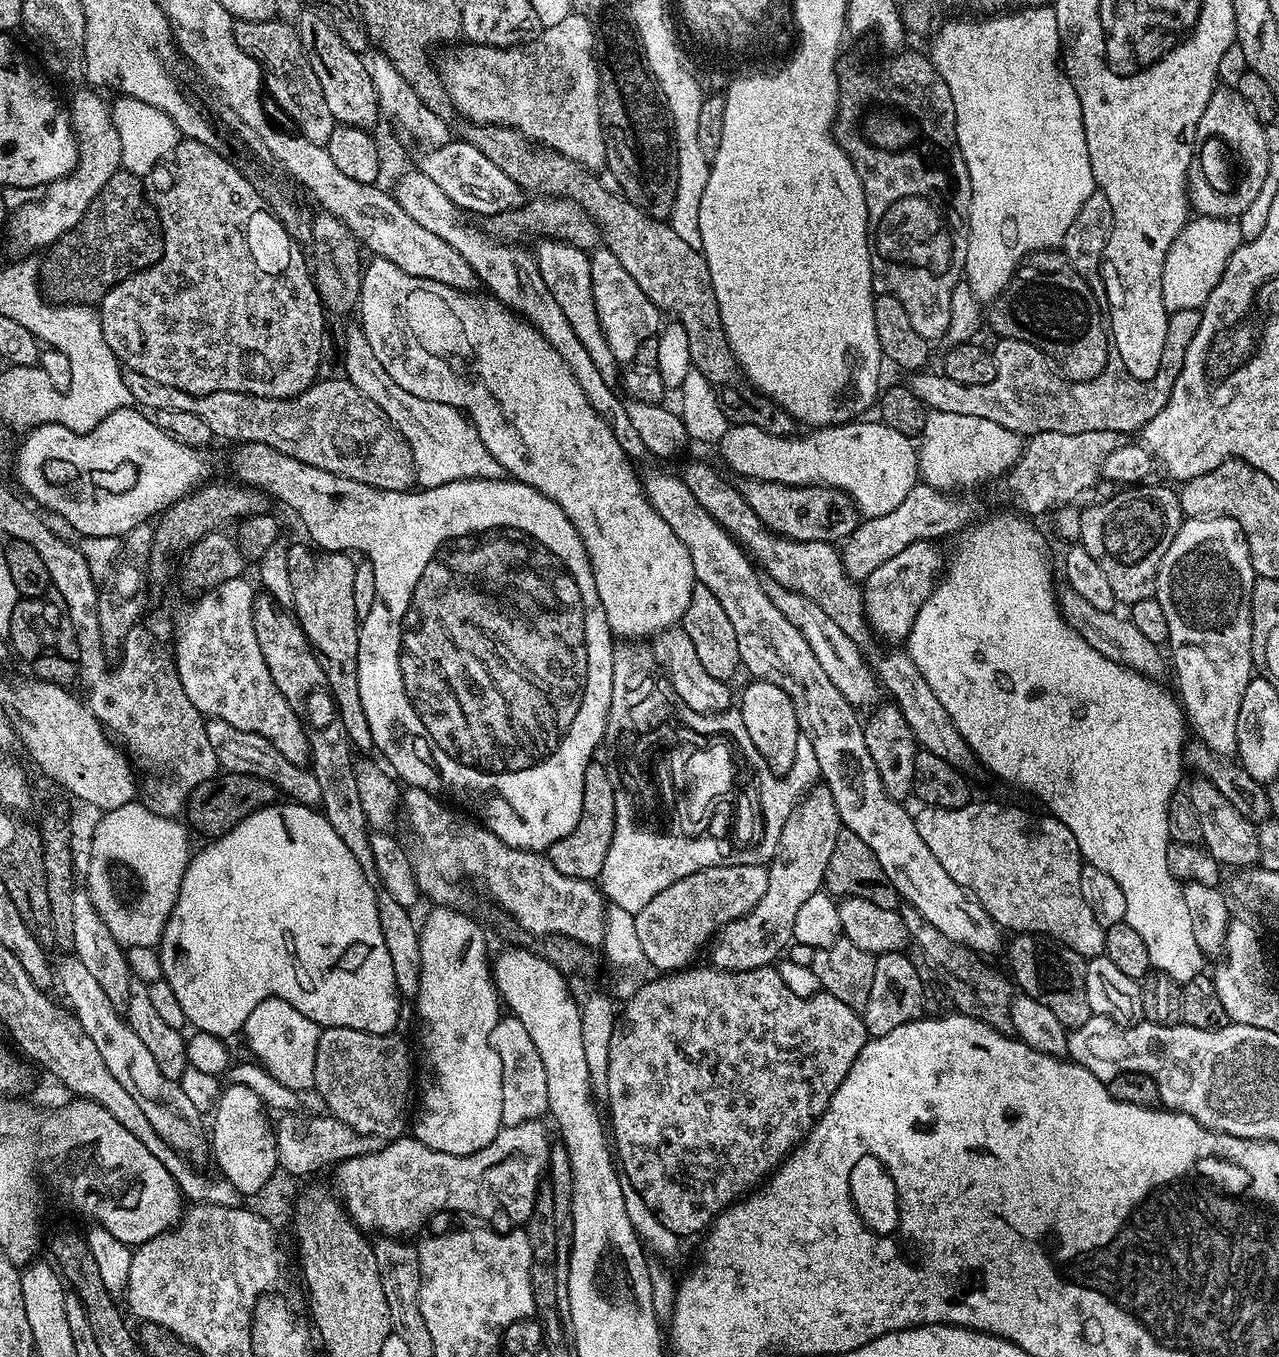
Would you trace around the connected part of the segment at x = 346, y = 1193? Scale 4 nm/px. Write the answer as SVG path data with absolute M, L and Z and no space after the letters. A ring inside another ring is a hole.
M543 1119L531 1120L530 1122L522 1122L518 1126L510 1126L509 1128L501 1127L500 1133L494 1138L494 1142L490 1142L490 1146L486 1146L482 1150L478 1150L474 1154L466 1154L465 1156L455 1156L454 1154L442 1154L442 1150L430 1150L430 1146L426 1146L415 1135L404 1134L399 1139L393 1139L391 1142L380 1146L376 1152L366 1153L364 1156L350 1158L335 1165L336 1184L334 1183L334 1191L344 1208L348 1212L348 1217L360 1227L360 1231L365 1234L379 1234L380 1236L390 1236L393 1238L411 1237L411 1232L416 1232L423 1226L428 1216L432 1216L435 1212L461 1212L464 1216L477 1216L477 1221L486 1222L487 1227L498 1232L510 1232L520 1230L525 1227L528 1220L531 1219L533 1212L536 1210L536 1196L540 1193L542 1181L545 1179L548 1170L548 1149L550 1147L550 1139L548 1140L548 1132L544 1129L545 1121Z

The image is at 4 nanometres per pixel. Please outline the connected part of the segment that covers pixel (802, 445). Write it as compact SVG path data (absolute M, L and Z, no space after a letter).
M868 419L820 426L815 430L805 431L808 432L805 436L766 434L766 430L758 430L758 426L733 424L719 440L718 449L721 458L740 475L740 478L769 480L775 484L786 484L789 488L822 484L825 488L836 488L839 492L843 492L852 501L861 517L890 514L890 510L894 510L894 506L898 506L898 502L902 502L902 498L906 498L906 494L910 494L910 490L918 483L918 448L913 437L898 434L898 430L875 419L874 421Z

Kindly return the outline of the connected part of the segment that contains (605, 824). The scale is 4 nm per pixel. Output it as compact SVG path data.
M593 760L587 764L583 779L582 815L578 818L578 824L566 837L559 839L546 853L548 860L562 874L570 878L582 878L583 880L597 879L605 865L606 851L608 851L614 832L614 788L610 782L607 765Z

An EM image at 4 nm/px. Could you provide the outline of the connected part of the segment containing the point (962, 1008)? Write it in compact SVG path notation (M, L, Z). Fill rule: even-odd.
M904 904L899 909L900 917L904 919L904 925L908 931L908 939L913 945L922 948L926 958L936 971L936 979L940 981L943 991L952 999L952 1004L961 1016L969 1016L975 1020L986 1022L999 1032L1011 1033L1013 1031L1010 1022L1010 1006L1014 995L1014 984L1007 975L1004 976L996 968L988 965L985 957L975 953L965 944L956 944L942 930L930 926L922 914L914 906Z

